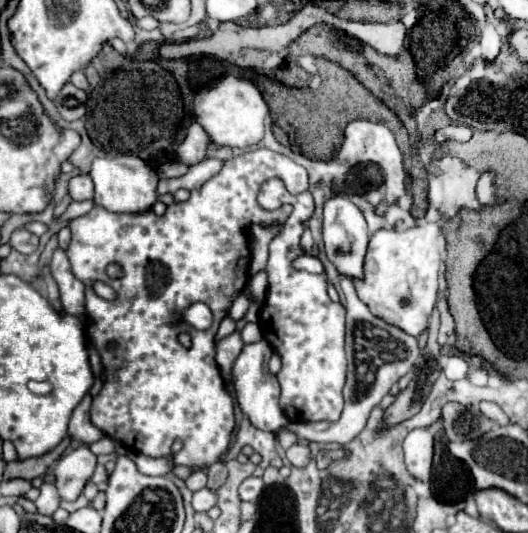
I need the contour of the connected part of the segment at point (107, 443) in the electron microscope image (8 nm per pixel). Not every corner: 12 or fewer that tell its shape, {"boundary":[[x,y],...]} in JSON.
{"boundary":[[105,435],[90,445],[95,455],[113,453],[115,441]]}

